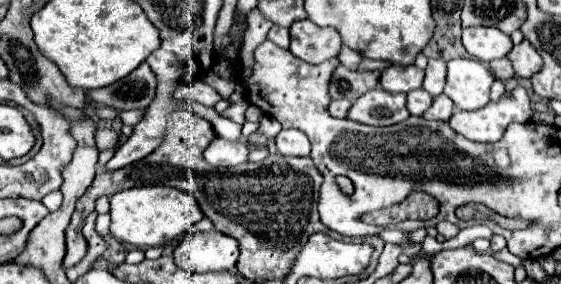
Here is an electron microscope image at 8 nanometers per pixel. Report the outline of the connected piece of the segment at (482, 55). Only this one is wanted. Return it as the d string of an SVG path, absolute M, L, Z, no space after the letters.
M477 26L463 30L463 46L473 58L481 62L491 62L507 56L507 52L513 48L513 42L507 34L493 26Z

